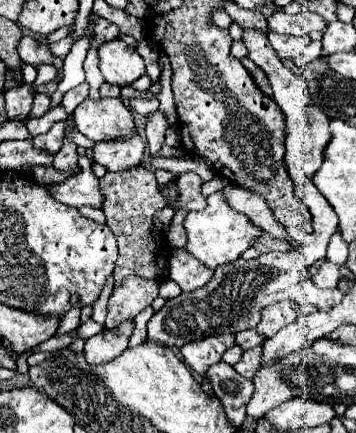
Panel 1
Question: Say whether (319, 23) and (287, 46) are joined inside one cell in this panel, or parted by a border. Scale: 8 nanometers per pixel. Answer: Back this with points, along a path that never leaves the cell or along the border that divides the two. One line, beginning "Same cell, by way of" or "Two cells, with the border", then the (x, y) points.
Two cells, with the border (270, 31), (279, 34), (284, 34), (287, 36), (309, 35)

